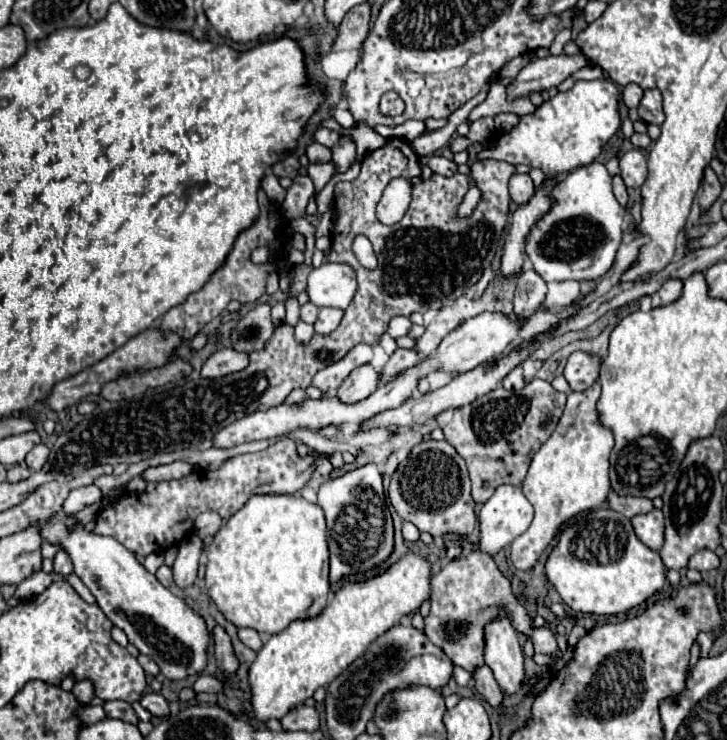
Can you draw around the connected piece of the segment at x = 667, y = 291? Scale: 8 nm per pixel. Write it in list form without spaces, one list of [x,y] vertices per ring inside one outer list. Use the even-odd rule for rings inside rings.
[[[669,279],[661,285],[661,289],[657,293],[651,295],[651,303],[653,307],[661,307],[661,305],[669,305],[673,301],[677,301],[681,297],[681,289],[683,283],[679,279]]]

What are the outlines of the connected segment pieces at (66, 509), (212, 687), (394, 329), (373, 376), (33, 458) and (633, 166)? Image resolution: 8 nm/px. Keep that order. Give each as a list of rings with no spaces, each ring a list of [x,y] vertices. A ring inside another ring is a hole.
[[[89,485],[89,487],[81,487],[81,489],[73,489],[65,503],[63,503],[63,513],[75,513],[75,511],[81,511],[85,509],[87,505],[91,503],[97,503],[101,501],[101,491],[95,487],[95,485]]]
[[[199,675],[195,685],[193,685],[193,691],[195,693],[219,693],[223,689],[223,683],[217,679],[217,677],[209,677],[209,675]]]
[[[393,317],[389,321],[389,327],[387,327],[387,333],[391,337],[401,337],[401,335],[407,335],[407,331],[411,329],[411,321],[407,317]]]
[[[361,365],[357,367],[347,379],[345,383],[337,389],[337,397],[343,401],[343,403],[355,403],[355,401],[361,401],[365,397],[369,397],[377,385],[379,385],[379,373],[375,371],[375,367],[371,365]]]
[[[39,443],[37,447],[33,447],[33,449],[29,451],[29,455],[25,457],[25,463],[27,463],[27,467],[29,467],[31,471],[39,471],[39,469],[45,465],[47,457],[49,457],[49,449],[47,449],[43,443]]]
[[[641,149],[627,151],[621,159],[621,177],[627,187],[641,187],[641,183],[647,179],[647,157]]]

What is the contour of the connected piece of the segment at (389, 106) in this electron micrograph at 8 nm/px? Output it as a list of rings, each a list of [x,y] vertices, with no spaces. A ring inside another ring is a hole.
[[[385,93],[379,103],[379,111],[382,115],[394,117],[400,115],[405,109],[405,103],[399,99],[397,93]]]

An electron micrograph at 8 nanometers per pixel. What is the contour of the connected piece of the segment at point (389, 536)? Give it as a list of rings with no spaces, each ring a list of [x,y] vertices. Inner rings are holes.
[[[373,463],[325,481],[319,489],[319,505],[327,519],[331,583],[355,573],[367,573],[393,553],[393,521],[391,513],[385,509],[381,473]]]

